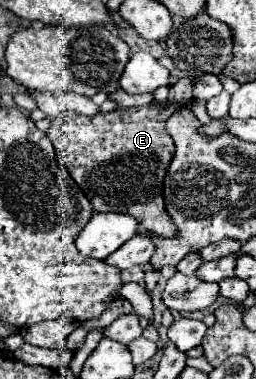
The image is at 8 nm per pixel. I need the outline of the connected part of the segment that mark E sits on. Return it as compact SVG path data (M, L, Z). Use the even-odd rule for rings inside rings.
M144 105L134 109L116 109L86 117L74 111L62 111L50 125L48 137L54 143L58 161L68 169L78 187L90 199L94 211L112 211L132 215L142 231L156 235L174 235L174 223L164 209L162 179L174 155L174 141L166 133L166 119L180 105Z

